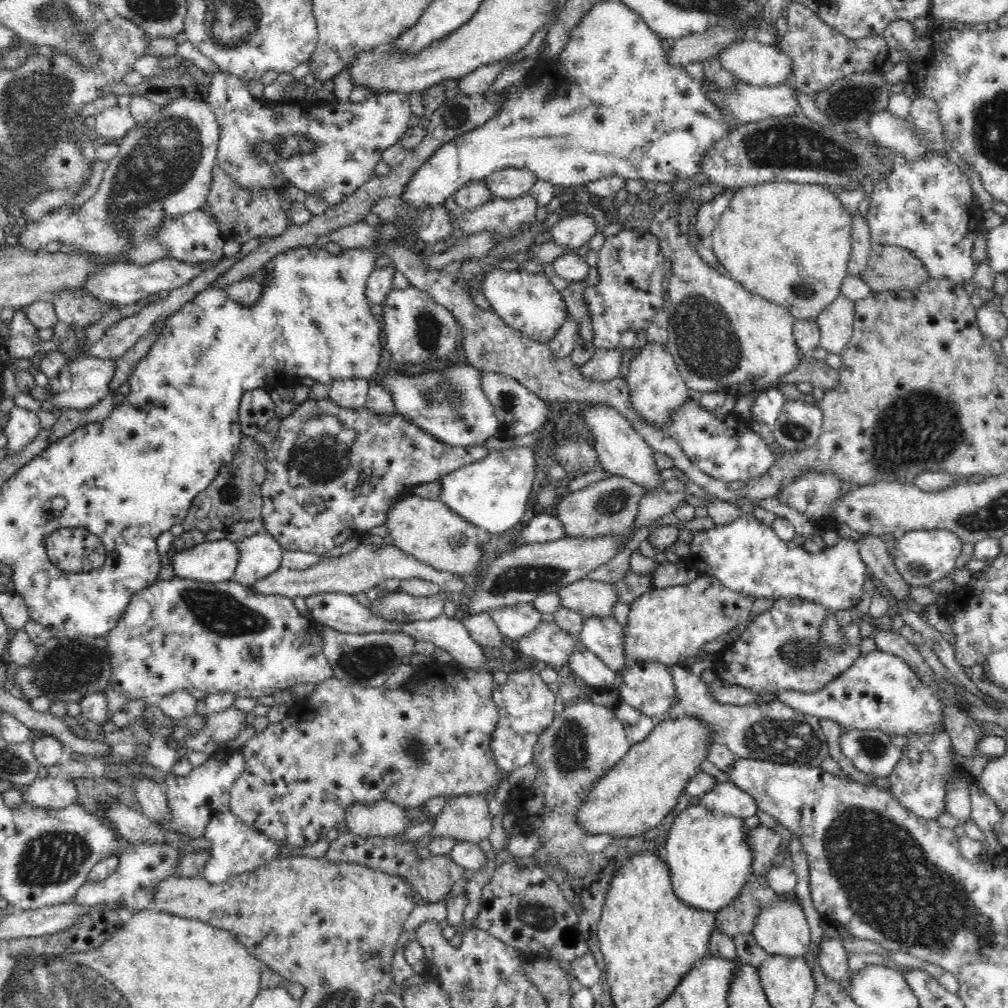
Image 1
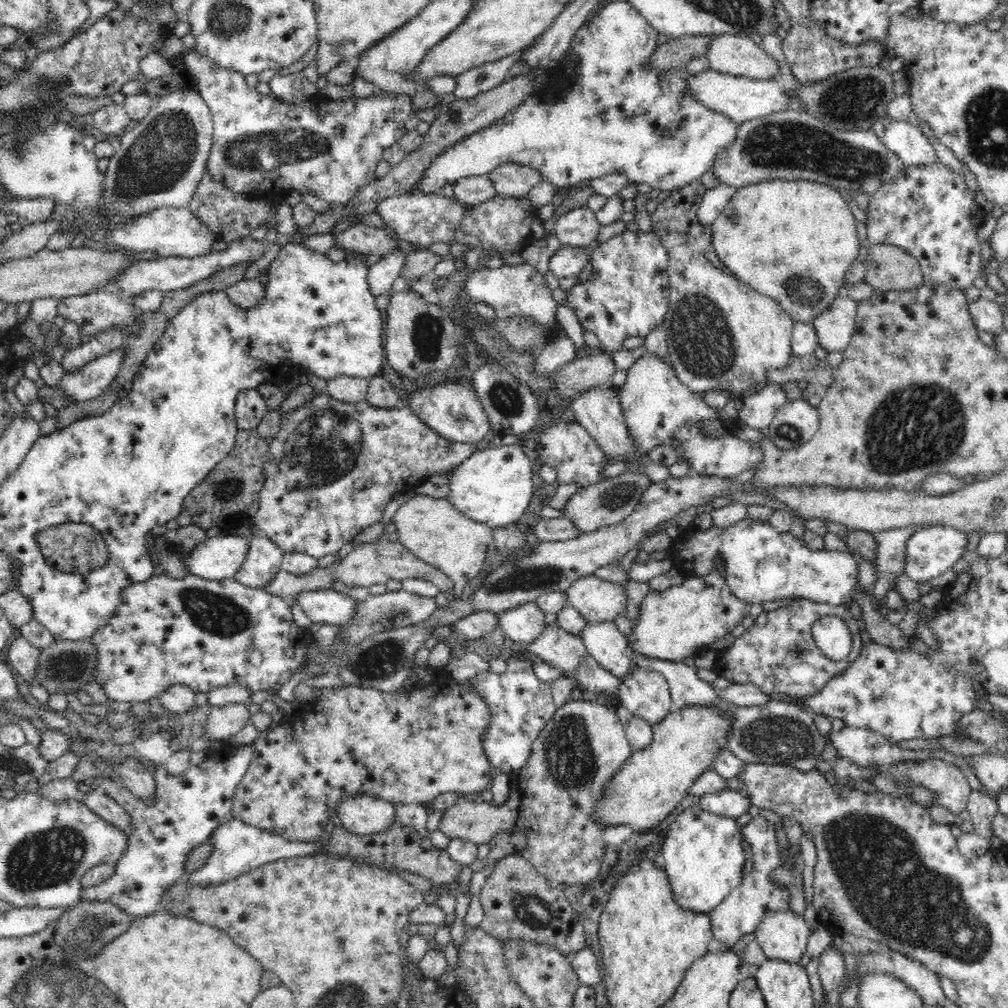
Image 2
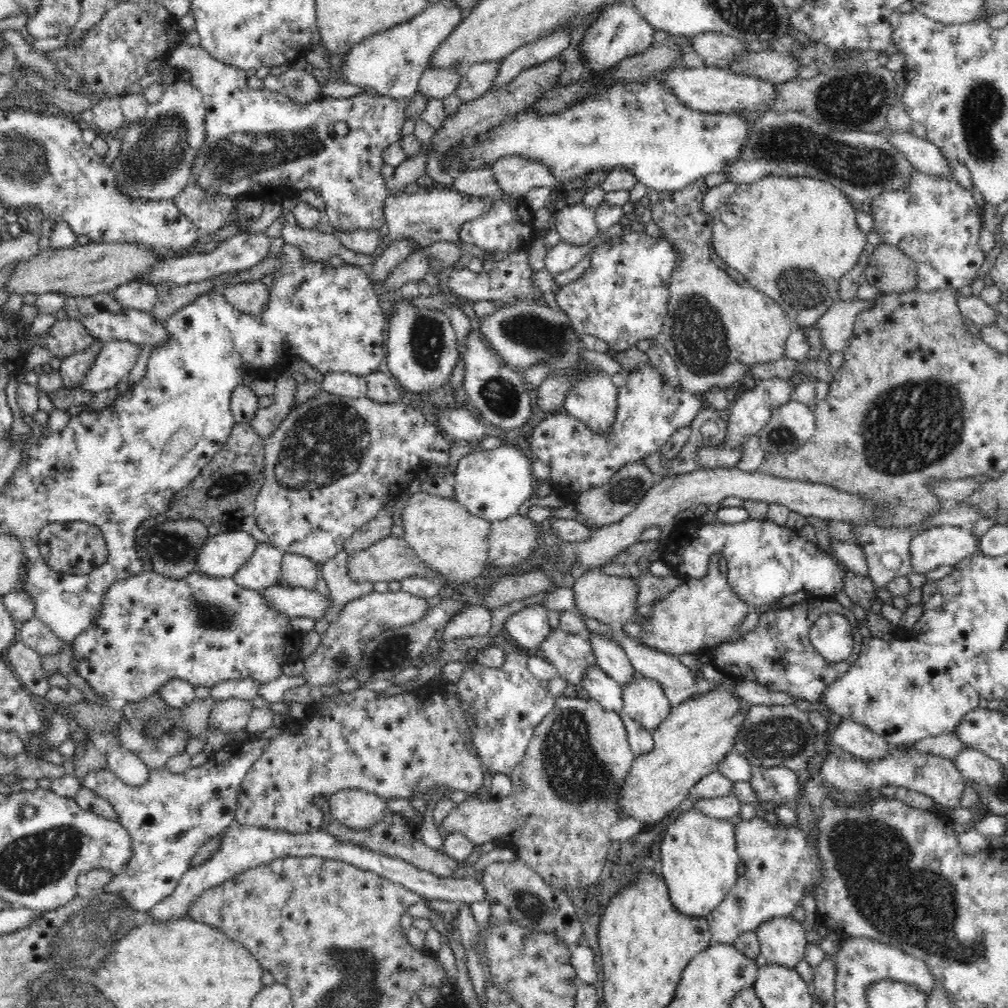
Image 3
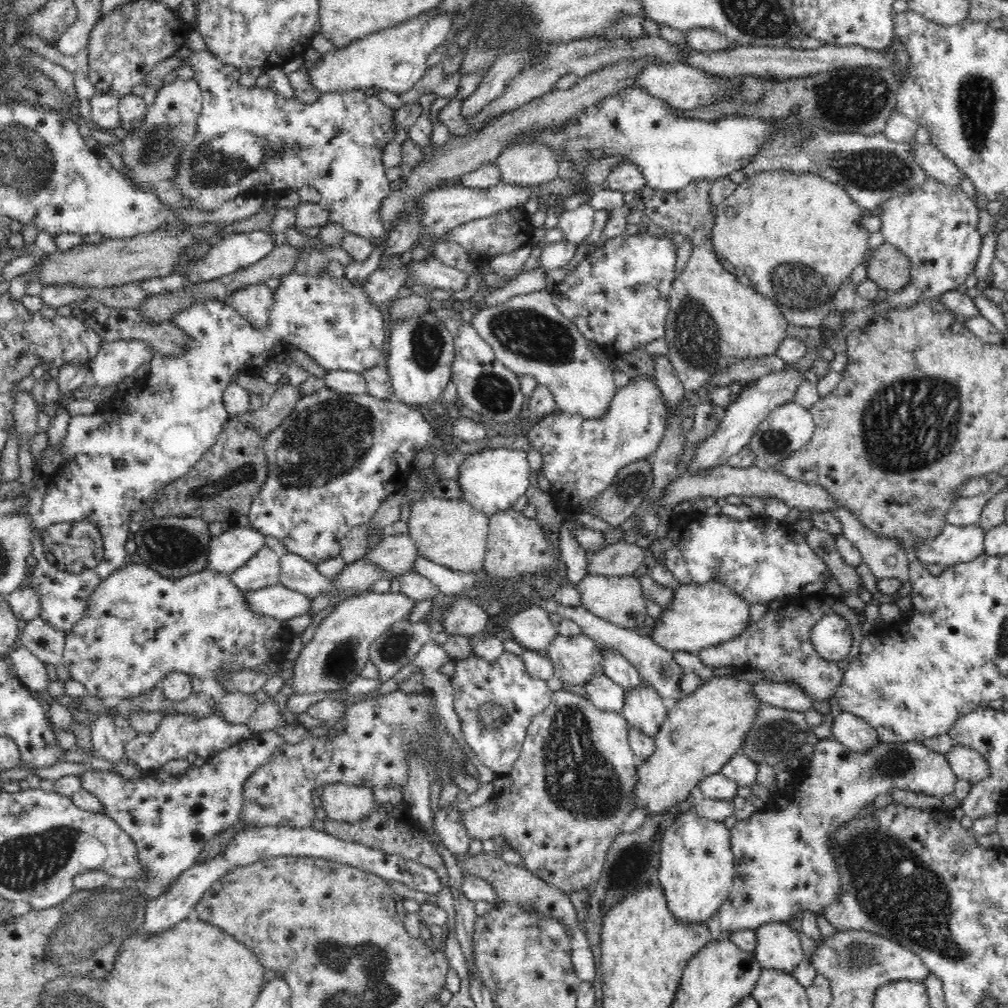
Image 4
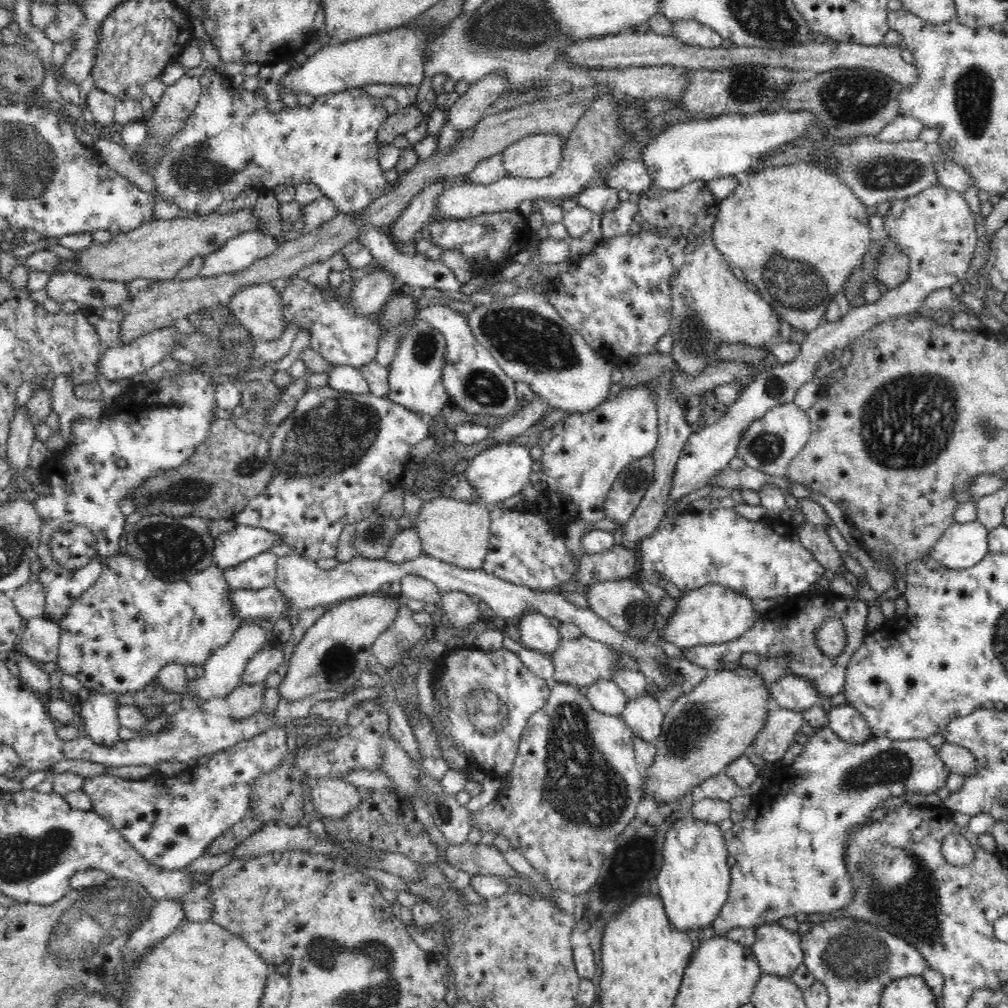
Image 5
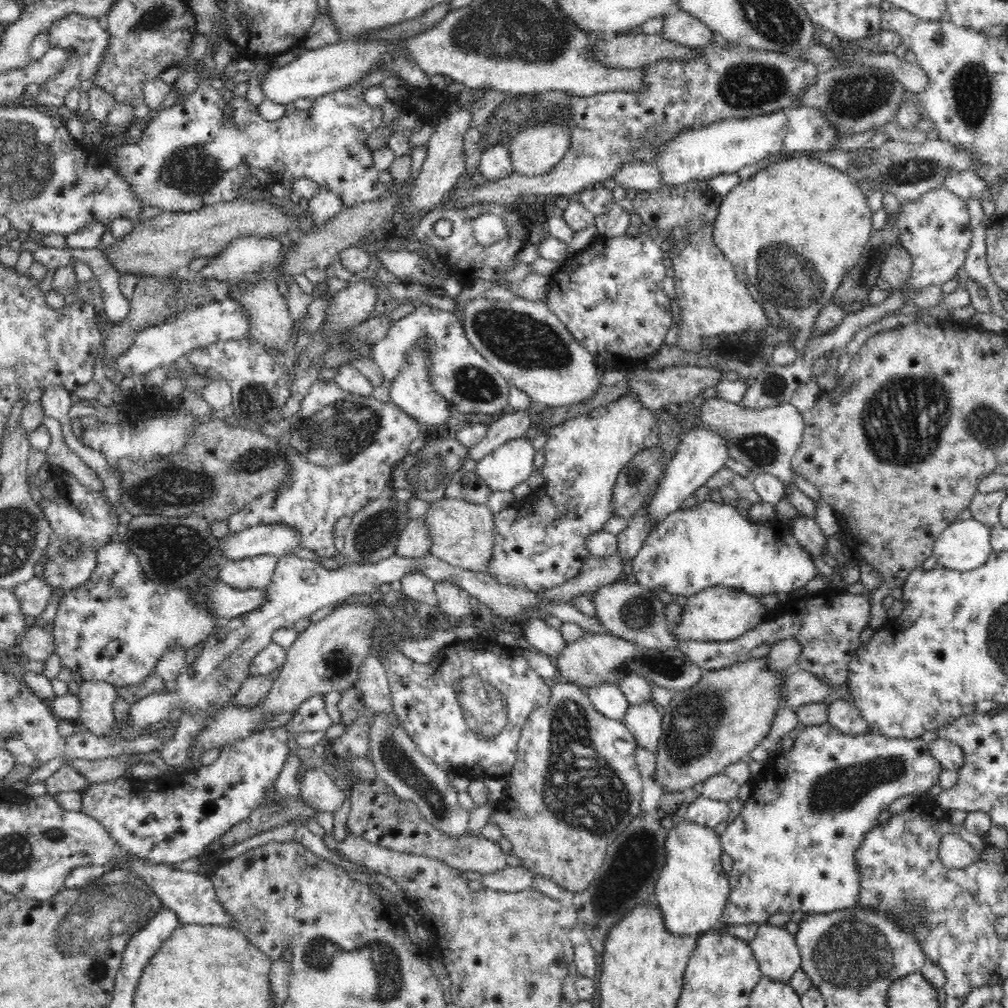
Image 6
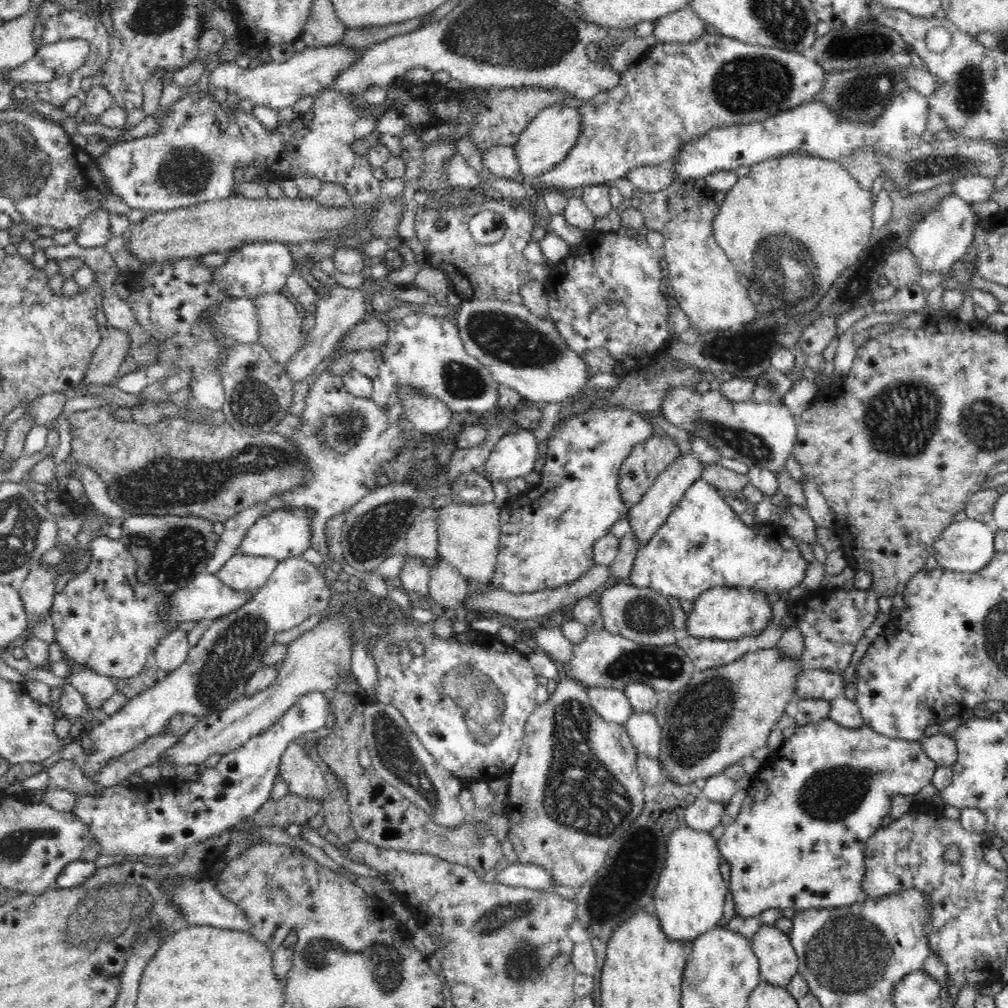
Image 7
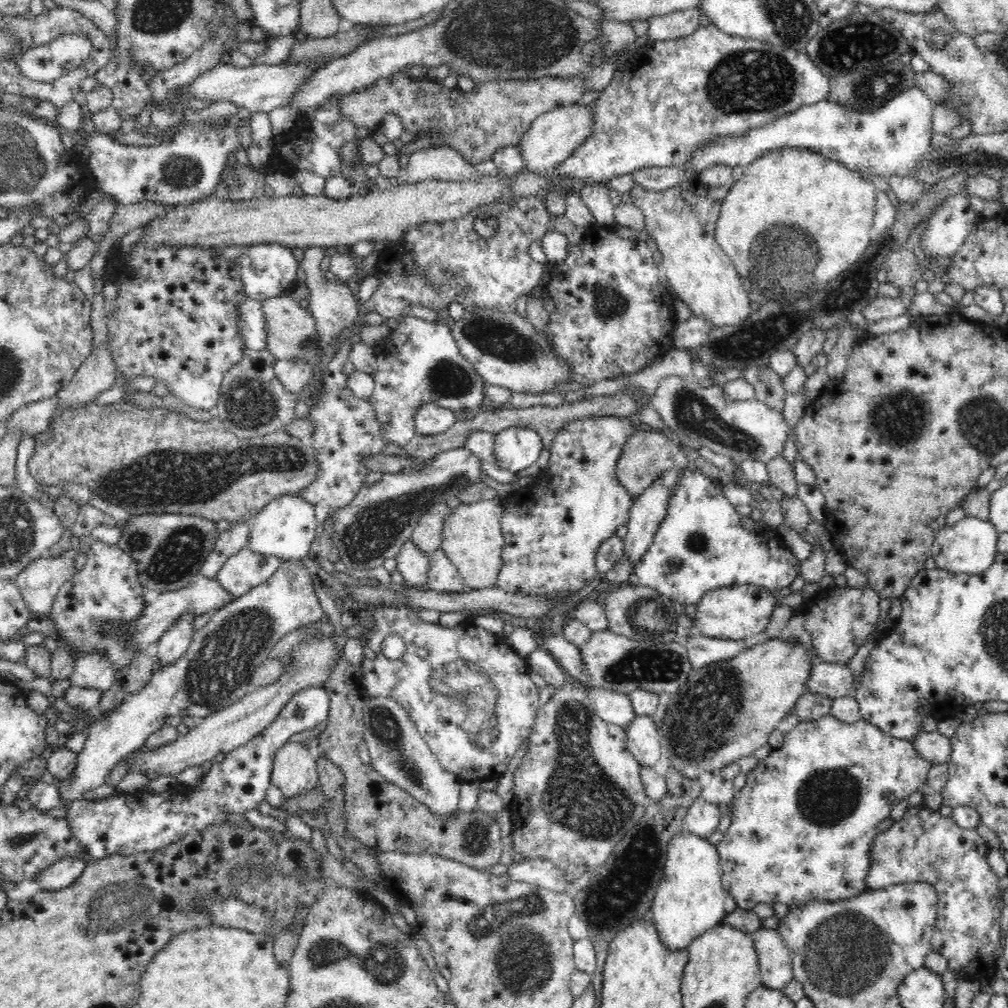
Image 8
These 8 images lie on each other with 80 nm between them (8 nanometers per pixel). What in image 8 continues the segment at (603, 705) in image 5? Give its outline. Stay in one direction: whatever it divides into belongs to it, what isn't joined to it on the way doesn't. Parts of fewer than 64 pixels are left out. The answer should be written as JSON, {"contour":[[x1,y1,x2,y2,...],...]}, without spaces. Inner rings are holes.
{"contour":[[593,686,587,691,587,698,599,718,621,727,624,731,637,718,631,698,627,694]]}

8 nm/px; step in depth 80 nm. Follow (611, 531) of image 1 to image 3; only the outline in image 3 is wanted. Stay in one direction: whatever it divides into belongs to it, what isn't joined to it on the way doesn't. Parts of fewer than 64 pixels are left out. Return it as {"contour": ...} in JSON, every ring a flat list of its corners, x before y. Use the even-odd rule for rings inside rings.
{"contour":[[634,461,625,464,604,486,598,486,582,492,578,498,574,498,574,508,590,524,589,530,594,528,606,527,621,522,625,516,628,516,642,502,646,492,658,482,656,475,648,469,642,461]]}

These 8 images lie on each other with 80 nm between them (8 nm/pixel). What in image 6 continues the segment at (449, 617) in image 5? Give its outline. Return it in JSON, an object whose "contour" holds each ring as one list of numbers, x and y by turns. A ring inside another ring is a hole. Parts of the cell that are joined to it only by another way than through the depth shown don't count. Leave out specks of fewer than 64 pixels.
{"contour":[[446,580,436,581,434,585,437,598,438,614,447,614,454,618,462,618,472,612,470,607,471,594,458,586,458,583]]}

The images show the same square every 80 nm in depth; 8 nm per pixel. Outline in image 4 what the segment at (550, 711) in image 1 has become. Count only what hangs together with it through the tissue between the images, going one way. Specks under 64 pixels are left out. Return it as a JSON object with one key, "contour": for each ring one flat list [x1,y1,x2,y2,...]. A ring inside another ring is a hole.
{"contour":[[504,651,496,662,488,662,475,654,458,659,455,661,451,684,455,691,454,710,462,722,462,736,466,744,474,751,480,762,496,776,508,774,522,752,522,744,526,740,532,718,546,710,553,692,550,691,545,680,532,676,526,670,520,655,507,651]]}

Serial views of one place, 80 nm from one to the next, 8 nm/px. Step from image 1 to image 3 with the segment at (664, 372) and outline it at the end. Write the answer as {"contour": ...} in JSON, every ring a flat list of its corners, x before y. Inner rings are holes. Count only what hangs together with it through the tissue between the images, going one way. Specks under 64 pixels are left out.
{"contour":[[646,362,644,366,640,366,638,370,634,371,629,374,626,385,619,388,616,418,607,433,598,434,590,429,585,422,568,413,547,414,534,427,530,439,530,450,546,466,550,467,552,490,565,498,567,504,573,504,574,498,578,498,582,492,588,492,588,490,604,486,606,482,610,482,610,478,625,464,639,461,648,455,659,452,664,443,668,442,668,439,676,432,676,429,690,425,700,409,706,405,704,400,696,394,684,391,682,388,680,391,676,391,674,387,664,383,664,379,651,362]]}

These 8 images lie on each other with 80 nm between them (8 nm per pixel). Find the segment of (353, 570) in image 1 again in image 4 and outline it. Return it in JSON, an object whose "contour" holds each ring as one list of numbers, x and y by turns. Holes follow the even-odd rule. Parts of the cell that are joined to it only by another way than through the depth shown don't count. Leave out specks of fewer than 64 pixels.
{"contour":[[390,534,386,535,385,538,380,540,380,544,370,550,365,555,365,558,372,563,376,563,382,571,386,573,392,573,395,578,400,578,403,574,409,573,413,570,413,564,416,562,416,559,419,557,418,547,414,543,414,539,410,537,409,534]]}

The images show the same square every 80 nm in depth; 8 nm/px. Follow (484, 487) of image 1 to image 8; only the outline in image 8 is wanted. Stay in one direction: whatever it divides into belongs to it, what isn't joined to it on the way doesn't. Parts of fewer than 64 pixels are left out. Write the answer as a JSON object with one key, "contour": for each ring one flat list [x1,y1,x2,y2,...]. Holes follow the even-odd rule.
{"contour":[[506,427,494,437,498,468,516,474,538,462,543,444,541,436,532,427]]}

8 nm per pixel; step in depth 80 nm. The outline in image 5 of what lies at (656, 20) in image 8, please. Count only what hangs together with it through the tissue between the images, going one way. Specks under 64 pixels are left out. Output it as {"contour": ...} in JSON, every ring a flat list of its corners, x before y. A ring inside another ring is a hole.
{"contour":[[692,20,672,21,672,37,678,38,690,47,719,48,722,37,709,26]]}

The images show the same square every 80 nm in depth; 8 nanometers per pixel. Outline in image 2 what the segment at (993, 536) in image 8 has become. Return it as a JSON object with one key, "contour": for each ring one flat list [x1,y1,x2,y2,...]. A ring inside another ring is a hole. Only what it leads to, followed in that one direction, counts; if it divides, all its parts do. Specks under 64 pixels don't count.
{"contour":[[931,526,918,529,907,540,904,573,914,579,917,584,924,583,950,570,952,565,964,556,966,548,968,548,968,534,952,526]]}

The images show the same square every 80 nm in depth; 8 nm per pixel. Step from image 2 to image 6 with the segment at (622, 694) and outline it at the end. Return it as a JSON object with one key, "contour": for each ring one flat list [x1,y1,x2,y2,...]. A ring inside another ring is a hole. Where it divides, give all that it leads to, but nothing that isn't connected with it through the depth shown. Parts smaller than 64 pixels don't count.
{"contour":[[653,702,629,705,623,723,634,736,637,747,657,753,663,722,662,711]]}

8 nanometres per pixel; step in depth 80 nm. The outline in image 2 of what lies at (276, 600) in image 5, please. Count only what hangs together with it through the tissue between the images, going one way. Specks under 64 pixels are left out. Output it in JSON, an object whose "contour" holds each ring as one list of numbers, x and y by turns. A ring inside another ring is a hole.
{"contour":[[333,589,305,590,294,595,294,606,298,604,314,624,347,627,355,617,357,601,338,594]]}

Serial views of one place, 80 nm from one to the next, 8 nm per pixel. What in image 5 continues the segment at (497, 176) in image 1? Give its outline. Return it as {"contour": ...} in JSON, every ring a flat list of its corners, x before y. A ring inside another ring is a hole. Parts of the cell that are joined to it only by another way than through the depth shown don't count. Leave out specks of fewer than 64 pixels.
{"contour":[[533,134,509,144,502,161,512,177,544,178,560,166,563,151,564,141,557,134]]}

